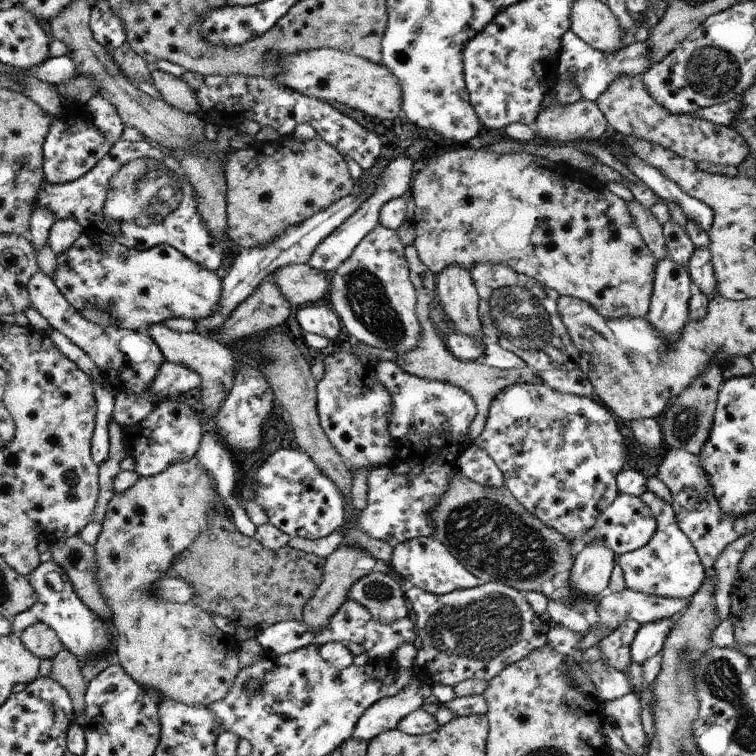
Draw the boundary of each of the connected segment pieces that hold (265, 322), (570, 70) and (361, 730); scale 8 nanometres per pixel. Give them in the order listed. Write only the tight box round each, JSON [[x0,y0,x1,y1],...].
[[214,276,292,345],[557,30,654,101],[356,677,424,740]]

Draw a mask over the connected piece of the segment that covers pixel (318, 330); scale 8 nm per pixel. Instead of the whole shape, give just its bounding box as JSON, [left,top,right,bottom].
[296,301,343,340]

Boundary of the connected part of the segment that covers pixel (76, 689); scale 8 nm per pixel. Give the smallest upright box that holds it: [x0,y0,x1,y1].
[49,648,87,730]

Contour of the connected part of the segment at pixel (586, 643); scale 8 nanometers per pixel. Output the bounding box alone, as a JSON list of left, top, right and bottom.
[578,587,691,651]

